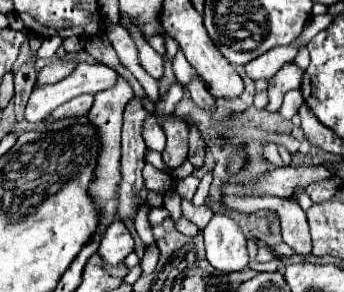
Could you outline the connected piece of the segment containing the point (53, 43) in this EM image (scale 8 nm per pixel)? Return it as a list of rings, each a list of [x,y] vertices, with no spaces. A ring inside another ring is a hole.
[[[60,37],[44,39],[42,47],[38,49],[38,57],[40,57],[40,59],[50,59],[50,57],[56,53],[56,49],[58,49],[60,45],[62,45],[62,39],[60,39]]]

